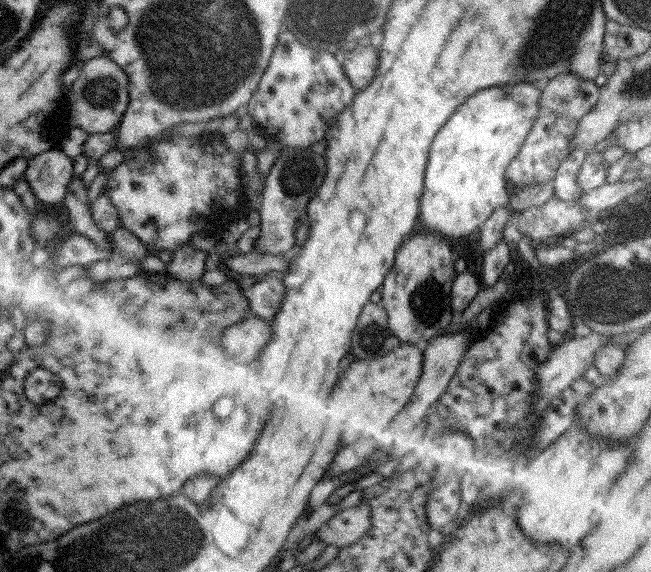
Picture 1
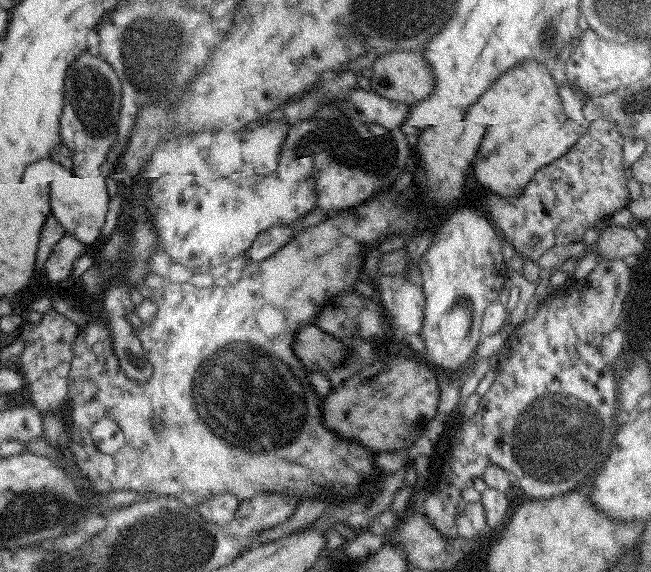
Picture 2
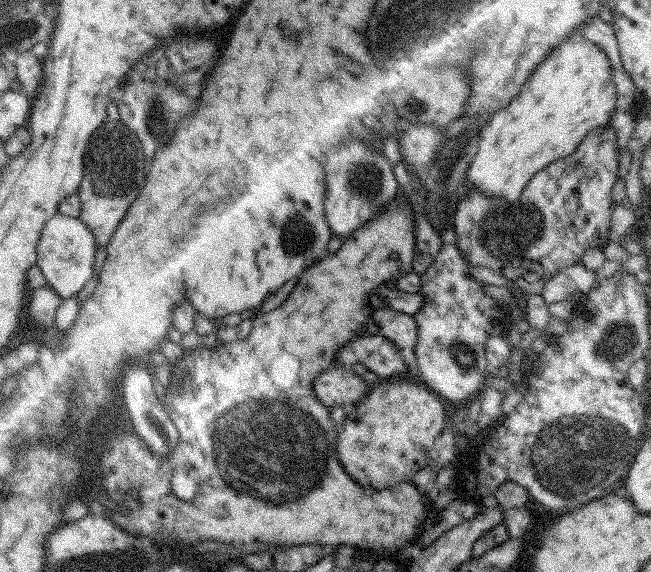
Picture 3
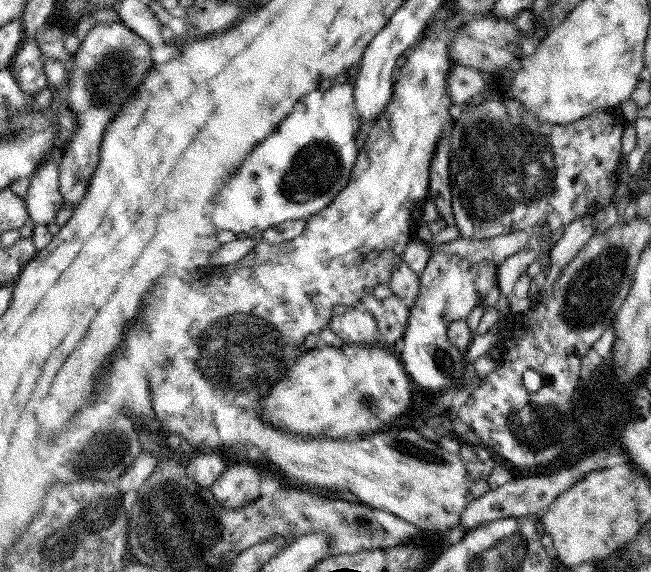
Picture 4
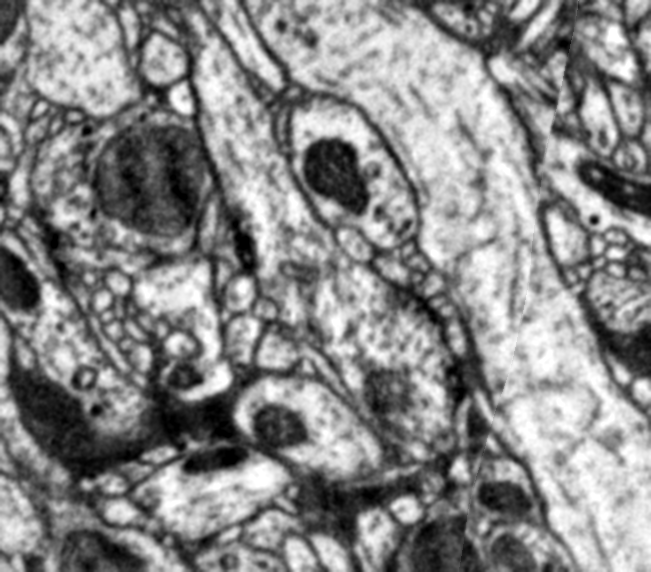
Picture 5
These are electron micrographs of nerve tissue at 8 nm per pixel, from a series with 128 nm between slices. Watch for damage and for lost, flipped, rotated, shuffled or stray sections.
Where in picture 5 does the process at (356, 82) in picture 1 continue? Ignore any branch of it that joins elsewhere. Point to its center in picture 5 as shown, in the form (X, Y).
(162, 61)

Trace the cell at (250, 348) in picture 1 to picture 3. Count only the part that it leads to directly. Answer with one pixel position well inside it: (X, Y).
(337, 387)

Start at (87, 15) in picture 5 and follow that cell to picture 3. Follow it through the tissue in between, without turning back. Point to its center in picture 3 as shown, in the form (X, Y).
(549, 120)

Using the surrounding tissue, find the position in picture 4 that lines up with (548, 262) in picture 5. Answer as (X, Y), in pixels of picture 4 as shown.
(88, 224)

